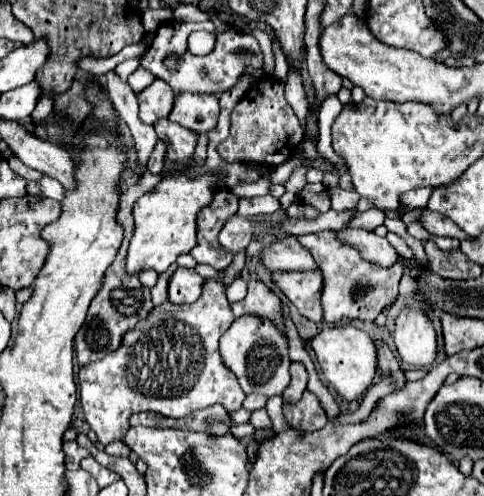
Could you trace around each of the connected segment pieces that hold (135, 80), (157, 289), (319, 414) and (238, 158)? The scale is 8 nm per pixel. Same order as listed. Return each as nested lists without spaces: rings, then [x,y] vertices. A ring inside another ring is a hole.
[[[140,66],[132,76],[128,76],[128,84],[132,86],[132,90],[134,90],[136,94],[140,94],[152,80],[154,80],[154,76],[152,76],[148,70],[144,70],[142,66]]]
[[[172,264],[166,272],[162,272],[162,274],[158,276],[156,286],[152,288],[152,302],[154,302],[156,306],[168,300],[168,282],[170,282],[170,278],[172,278],[172,274],[174,274],[174,270],[176,270],[176,268],[178,268],[178,266],[176,266],[176,264]]]
[[[310,390],[304,392],[298,404],[284,404],[284,418],[292,428],[304,430],[304,432],[320,430],[322,426],[328,424],[328,416],[324,408],[320,406],[318,398]]]
[[[266,74],[260,78],[260,82],[254,82],[244,98],[234,106],[230,136],[220,142],[216,150],[226,162],[252,162],[276,168],[292,158],[302,140],[304,128],[284,98],[284,84],[272,74]]]

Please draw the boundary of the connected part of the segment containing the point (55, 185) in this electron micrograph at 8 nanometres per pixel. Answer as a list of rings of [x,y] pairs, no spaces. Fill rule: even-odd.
[[[43,176],[38,183],[41,189],[41,196],[57,201],[62,201],[64,199],[65,189],[56,179]]]

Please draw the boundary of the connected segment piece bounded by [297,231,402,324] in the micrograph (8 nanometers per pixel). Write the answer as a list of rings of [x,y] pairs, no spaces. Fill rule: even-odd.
[[[332,231],[309,233],[297,237],[310,251],[318,270],[322,272],[322,310],[324,322],[338,324],[346,320],[374,320],[388,304],[398,296],[398,282],[402,278],[402,266],[396,262],[390,268],[382,268],[360,256],[358,250],[343,243]]]

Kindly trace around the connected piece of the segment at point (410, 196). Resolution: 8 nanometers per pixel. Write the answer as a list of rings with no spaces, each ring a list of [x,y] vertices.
[[[414,188],[406,194],[400,196],[400,206],[398,206],[398,212],[400,214],[406,214],[410,210],[416,210],[416,208],[424,208],[428,198],[430,198],[430,188]]]

